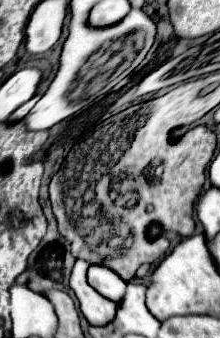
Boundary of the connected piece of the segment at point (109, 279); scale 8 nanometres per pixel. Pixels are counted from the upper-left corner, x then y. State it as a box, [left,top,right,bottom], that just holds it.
[88,266,126,302]

